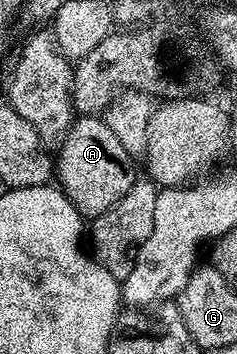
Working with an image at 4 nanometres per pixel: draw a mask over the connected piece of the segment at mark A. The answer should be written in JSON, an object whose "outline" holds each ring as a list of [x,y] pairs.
{"outline":[[[95,115],[74,118],[56,151],[56,182],[71,205],[75,205],[77,212],[86,220],[92,221],[107,213],[107,209],[111,209],[111,205],[115,205],[115,201],[119,201],[119,197],[123,197],[123,193],[127,193],[127,189],[131,189],[135,182],[134,156],[129,155],[119,142],[119,137],[107,129],[104,118]]]}

